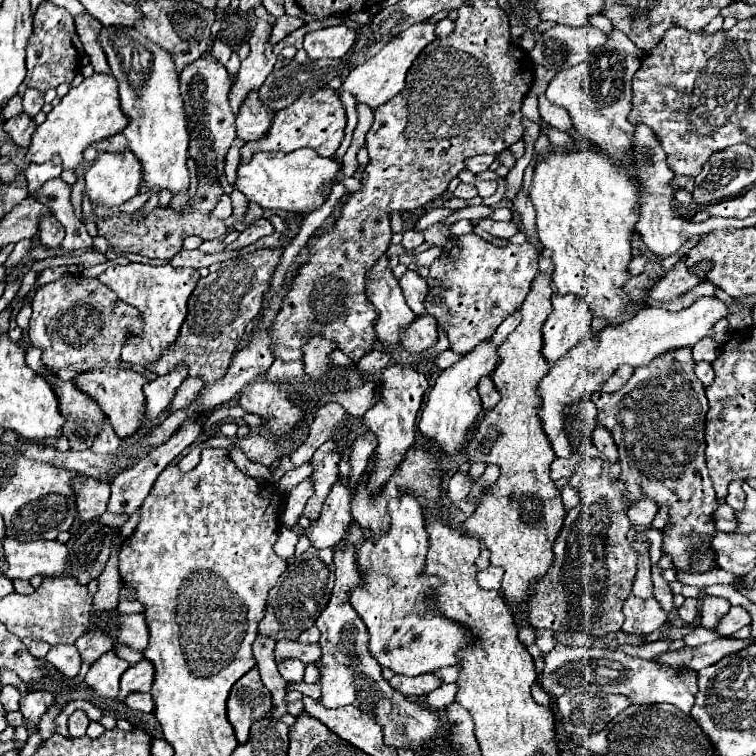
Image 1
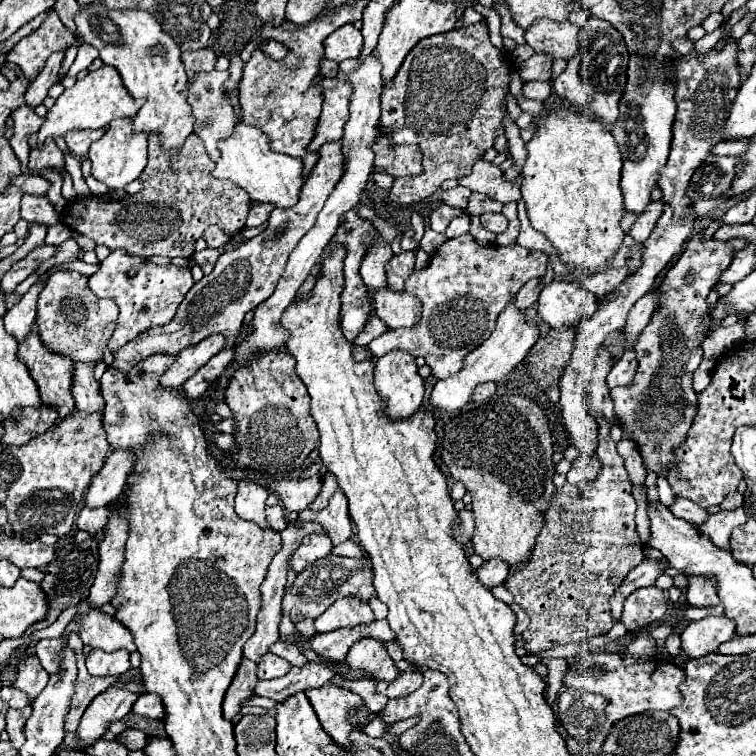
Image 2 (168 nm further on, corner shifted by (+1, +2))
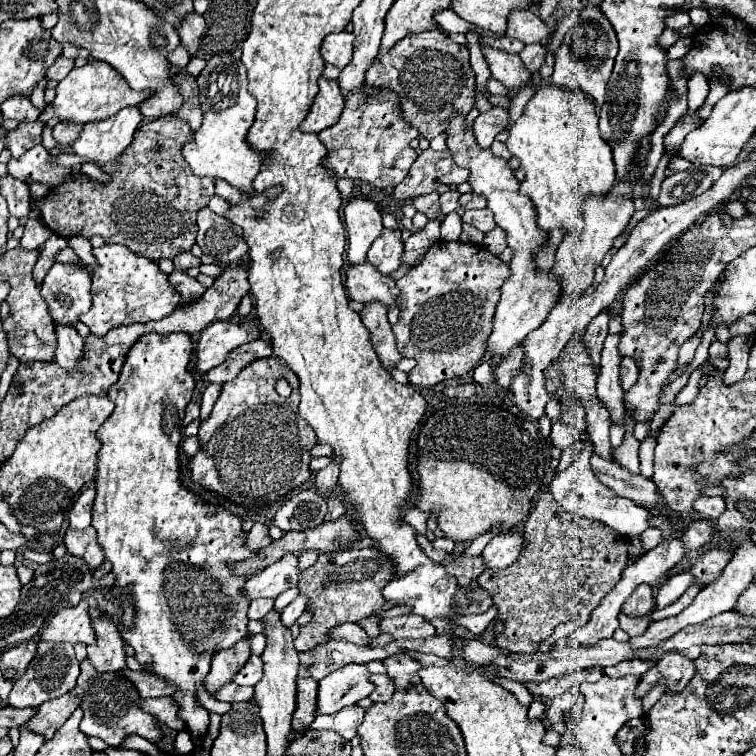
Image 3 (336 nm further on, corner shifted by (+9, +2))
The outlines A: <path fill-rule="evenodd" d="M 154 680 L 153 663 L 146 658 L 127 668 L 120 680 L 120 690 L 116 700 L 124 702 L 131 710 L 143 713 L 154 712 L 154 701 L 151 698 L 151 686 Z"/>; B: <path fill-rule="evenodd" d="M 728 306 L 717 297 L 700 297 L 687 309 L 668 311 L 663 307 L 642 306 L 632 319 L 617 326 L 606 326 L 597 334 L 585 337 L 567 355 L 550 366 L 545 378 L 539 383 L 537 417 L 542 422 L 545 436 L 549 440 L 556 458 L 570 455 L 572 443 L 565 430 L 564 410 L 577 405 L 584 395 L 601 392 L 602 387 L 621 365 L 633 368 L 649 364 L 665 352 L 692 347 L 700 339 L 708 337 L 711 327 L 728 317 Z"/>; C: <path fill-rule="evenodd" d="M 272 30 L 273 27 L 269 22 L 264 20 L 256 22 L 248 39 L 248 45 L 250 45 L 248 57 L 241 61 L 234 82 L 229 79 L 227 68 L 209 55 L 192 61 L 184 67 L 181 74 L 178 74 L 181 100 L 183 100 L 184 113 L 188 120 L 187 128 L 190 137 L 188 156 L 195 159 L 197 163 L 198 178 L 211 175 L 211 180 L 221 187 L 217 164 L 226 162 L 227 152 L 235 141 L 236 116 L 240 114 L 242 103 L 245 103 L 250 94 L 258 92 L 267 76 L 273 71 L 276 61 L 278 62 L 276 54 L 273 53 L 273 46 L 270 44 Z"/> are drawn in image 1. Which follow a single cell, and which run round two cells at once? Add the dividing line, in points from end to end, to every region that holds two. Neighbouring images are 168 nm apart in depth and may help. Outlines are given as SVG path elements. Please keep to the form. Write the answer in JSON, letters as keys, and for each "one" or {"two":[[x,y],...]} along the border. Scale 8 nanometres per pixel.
{"A":{"two":[[149,692],[132,691],[124,701]]},"B":"one","C":{"two":[[232,82],[227,93],[227,100],[230,109],[236,115]]}}

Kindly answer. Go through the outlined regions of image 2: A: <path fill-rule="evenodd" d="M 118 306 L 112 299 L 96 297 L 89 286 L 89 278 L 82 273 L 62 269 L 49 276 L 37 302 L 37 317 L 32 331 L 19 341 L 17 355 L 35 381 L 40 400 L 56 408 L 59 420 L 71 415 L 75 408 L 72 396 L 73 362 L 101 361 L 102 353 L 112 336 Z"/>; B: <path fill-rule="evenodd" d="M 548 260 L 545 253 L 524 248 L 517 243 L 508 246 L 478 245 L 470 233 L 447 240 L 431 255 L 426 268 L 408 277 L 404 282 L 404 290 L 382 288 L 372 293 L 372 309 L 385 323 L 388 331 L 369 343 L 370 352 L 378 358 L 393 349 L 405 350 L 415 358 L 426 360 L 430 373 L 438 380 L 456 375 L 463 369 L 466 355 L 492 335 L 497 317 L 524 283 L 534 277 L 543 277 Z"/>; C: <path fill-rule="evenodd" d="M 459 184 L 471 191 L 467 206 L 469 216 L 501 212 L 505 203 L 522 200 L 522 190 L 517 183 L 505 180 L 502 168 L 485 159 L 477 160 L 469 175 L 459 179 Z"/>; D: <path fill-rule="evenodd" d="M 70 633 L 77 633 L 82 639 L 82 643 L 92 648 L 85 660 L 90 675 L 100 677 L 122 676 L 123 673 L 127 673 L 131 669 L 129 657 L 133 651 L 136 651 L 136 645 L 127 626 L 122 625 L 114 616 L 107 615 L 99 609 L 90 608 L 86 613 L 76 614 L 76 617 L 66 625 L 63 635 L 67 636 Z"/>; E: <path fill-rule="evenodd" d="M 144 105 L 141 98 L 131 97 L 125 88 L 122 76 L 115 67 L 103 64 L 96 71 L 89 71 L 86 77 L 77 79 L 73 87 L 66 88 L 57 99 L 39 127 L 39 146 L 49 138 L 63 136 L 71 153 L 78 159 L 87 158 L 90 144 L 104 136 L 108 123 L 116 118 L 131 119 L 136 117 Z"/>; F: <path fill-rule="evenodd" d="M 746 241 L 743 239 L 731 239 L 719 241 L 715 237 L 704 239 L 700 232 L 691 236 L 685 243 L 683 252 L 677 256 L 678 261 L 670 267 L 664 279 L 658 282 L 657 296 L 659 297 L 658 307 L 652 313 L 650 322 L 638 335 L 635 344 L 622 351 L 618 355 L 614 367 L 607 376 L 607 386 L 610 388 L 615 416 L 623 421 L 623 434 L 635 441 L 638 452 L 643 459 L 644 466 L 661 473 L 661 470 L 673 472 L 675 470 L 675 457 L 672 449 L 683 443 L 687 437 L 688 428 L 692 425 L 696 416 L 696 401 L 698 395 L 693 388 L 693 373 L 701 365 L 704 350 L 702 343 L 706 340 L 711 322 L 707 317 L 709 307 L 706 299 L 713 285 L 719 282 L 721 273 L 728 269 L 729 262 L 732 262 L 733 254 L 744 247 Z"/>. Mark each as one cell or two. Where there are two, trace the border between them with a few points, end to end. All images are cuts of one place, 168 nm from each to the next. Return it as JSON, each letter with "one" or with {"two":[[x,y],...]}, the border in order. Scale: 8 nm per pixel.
{"A":{"two":[[36,322],[41,342],[50,350],[66,356],[72,362]]},"B":{"two":[[404,290],[420,301],[420,316],[410,327],[388,330]]},"C":{"two":[[471,192],[483,193],[503,204]]},"D":{"two":[[92,648],[96,647],[107,651],[124,649],[130,653]]},"E":{"two":[[104,128],[72,129],[62,135]]},"F":{"two":[[631,345],[637,361],[633,378],[627,384],[614,386],[610,390]]}}

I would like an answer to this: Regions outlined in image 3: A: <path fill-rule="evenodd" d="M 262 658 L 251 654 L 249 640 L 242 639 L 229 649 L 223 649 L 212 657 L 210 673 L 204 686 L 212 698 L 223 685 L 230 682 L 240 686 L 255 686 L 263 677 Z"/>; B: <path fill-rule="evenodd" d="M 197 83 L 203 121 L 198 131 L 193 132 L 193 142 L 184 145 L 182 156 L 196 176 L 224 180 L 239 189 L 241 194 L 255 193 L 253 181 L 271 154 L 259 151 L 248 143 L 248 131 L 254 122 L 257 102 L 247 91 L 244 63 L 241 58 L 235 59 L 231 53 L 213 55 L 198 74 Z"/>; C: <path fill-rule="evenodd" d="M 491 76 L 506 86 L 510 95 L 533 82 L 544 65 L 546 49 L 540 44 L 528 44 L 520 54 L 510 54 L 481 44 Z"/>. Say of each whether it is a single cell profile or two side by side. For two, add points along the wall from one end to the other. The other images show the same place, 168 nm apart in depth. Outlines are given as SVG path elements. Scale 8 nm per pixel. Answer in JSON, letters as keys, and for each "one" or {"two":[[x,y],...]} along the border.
{"A":{"two":[[250,653],[233,677],[233,681]]},"B":"one","C":{"two":[[519,54],[521,63],[534,76]]}}

